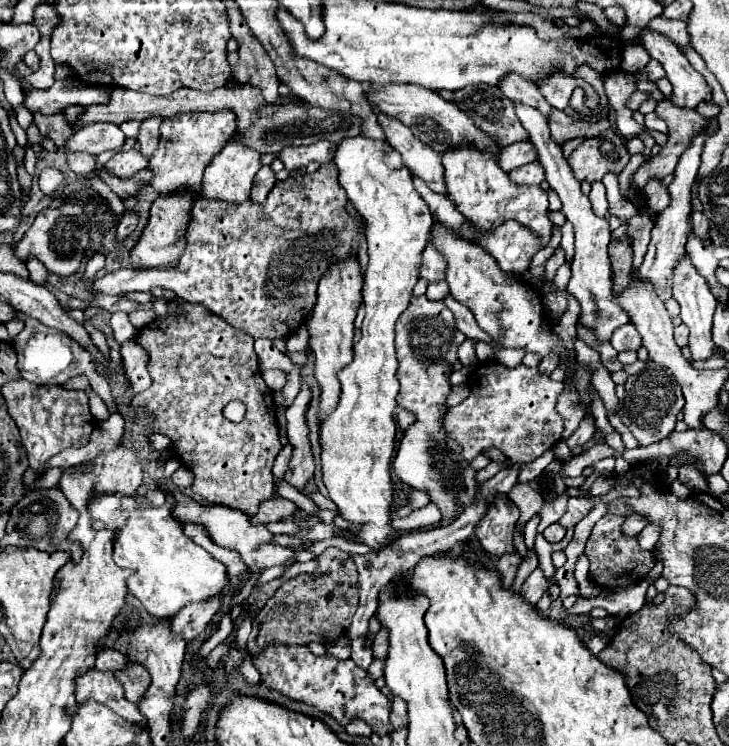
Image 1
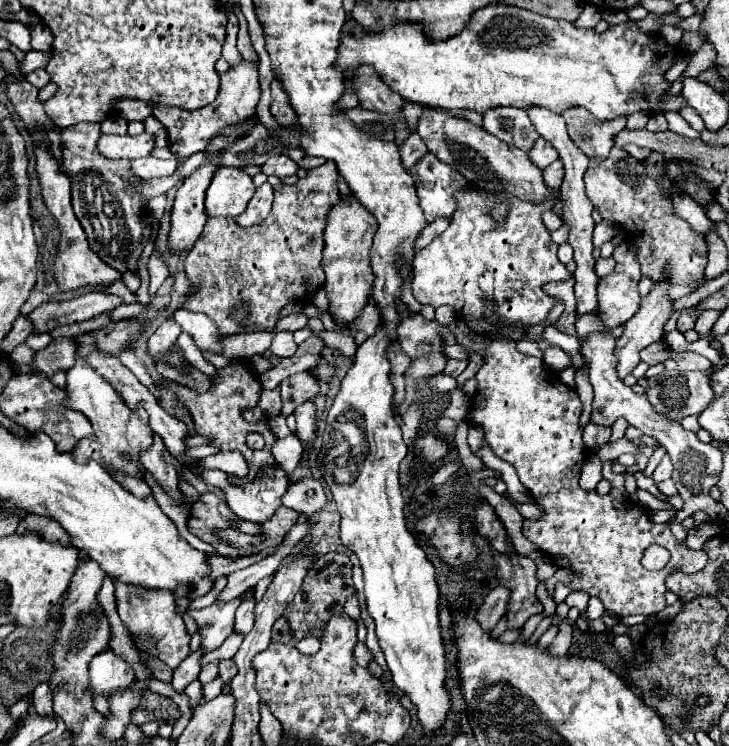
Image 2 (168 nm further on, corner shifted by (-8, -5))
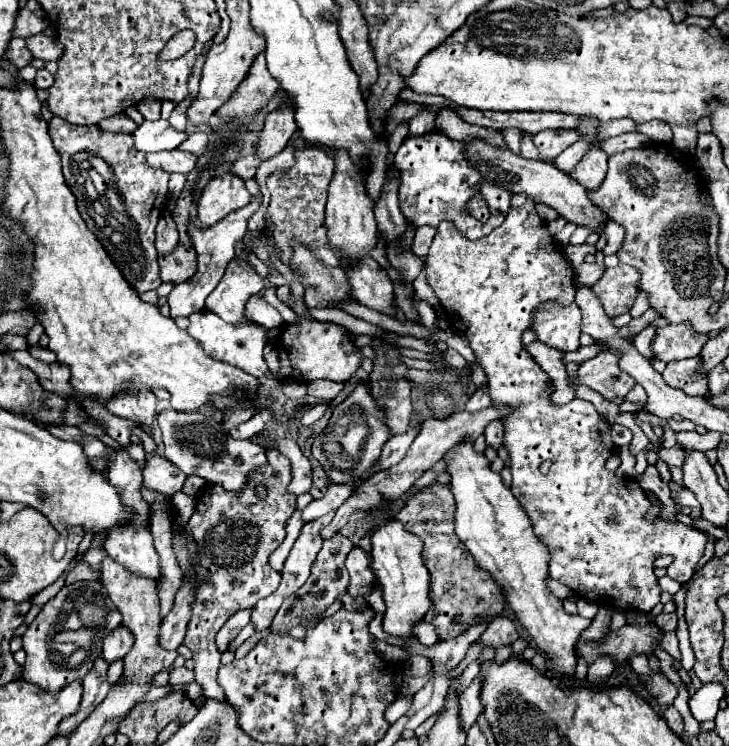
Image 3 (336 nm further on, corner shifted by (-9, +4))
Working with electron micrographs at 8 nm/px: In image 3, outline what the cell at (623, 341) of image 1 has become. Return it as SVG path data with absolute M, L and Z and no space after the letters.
M669 325L663 329L657 329L657 335L651 343L653 357L661 359L665 363L697 357L701 353L701 347L705 345L707 335L699 335L691 331L691 327L683 325Z

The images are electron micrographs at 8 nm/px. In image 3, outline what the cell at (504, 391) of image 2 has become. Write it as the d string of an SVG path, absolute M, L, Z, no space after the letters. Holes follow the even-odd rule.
M514 194L511 204L501 226L479 241L467 239L453 223L443 221L437 227L437 235L425 257L427 283L445 307L453 327L463 329L469 339L477 365L481 365L487 375L487 389L493 405L511 409L509 415L501 417L505 427L503 447L509 451L513 473L511 493L527 511L533 533L549 549L549 577L561 581L585 599L601 601L597 603L599 607L649 613L661 597L661 589L653 573L653 559L657 555L673 555L675 561L669 565L669 575L675 581L685 583L693 577L695 565L705 553L707 535L679 521L673 523L661 517L647 521L645 515L651 509L651 501L639 483L635 479L629 481L625 477L617 477L613 471L605 469L605 461L613 455L613 441L609 435L611 427L607 421L601 421L593 403L575 397L567 405L553 405L549 393L551 379L523 347L521 333L533 325L535 309L541 309L541 305L557 303L567 307L575 301L575 271L569 261L565 261L553 235L537 215L535 203L526 195ZM545 461L551 461L551 465L541 473L539 467Z

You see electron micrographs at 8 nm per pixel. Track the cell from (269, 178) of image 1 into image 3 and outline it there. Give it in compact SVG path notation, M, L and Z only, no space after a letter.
M261 195L253 197L251 203L239 211L231 211L231 215L227 215L227 219L221 219L219 223L215 223L215 227L205 227L205 229L191 229L191 239L193 239L193 249L197 253L197 271L191 279L175 285L175 289L169 293L169 307L171 307L171 319L179 319L179 317L189 317L195 311L201 311L205 307L205 299L207 295L217 287L217 283L221 281L227 263L235 257L235 243L243 241L245 233L247 233L247 221L251 219L251 215L261 207Z

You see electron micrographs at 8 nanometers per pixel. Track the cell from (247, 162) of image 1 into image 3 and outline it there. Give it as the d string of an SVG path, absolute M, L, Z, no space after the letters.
M237 175L213 177L197 203L197 215L205 225L215 225L227 213L245 207L251 201L251 195L245 187L245 181Z

